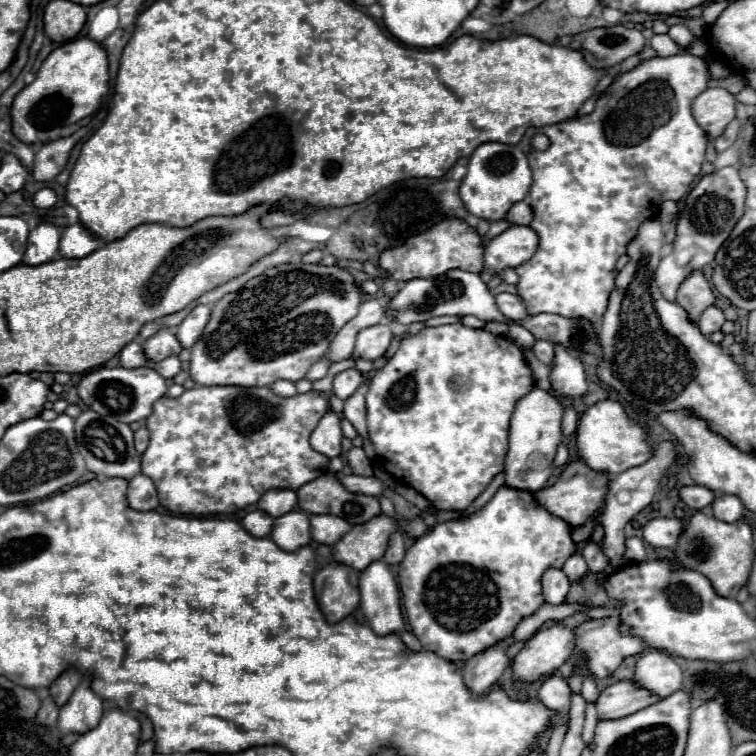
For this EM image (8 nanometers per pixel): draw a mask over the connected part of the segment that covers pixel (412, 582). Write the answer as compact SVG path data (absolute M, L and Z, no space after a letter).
M502 485L480 511L434 525L406 551L398 569L398 585L412 633L426 651L434 651L448 661L468 661L478 651L486 651L486 647L494 647L510 637L520 619L542 607L540 579L546 567L562 567L576 553L580 549L572 539L568 523L544 511L532 493Z

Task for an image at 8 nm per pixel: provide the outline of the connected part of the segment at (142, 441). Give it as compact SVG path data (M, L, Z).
M140 427L136 433L134 433L134 447L136 447L136 451L138 451L138 455L142 455L144 451L146 451L146 447L148 447L148 429L146 427Z

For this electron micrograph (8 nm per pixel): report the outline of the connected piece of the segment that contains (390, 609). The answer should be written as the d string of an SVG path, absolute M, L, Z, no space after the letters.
M374 561L360 573L360 611L376 635L404 631L400 591L384 561Z

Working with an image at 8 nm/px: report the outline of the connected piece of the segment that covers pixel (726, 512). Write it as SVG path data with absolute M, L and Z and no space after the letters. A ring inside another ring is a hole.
M718 495L712 501L714 517L724 523L734 523L744 517L744 505L736 495Z

